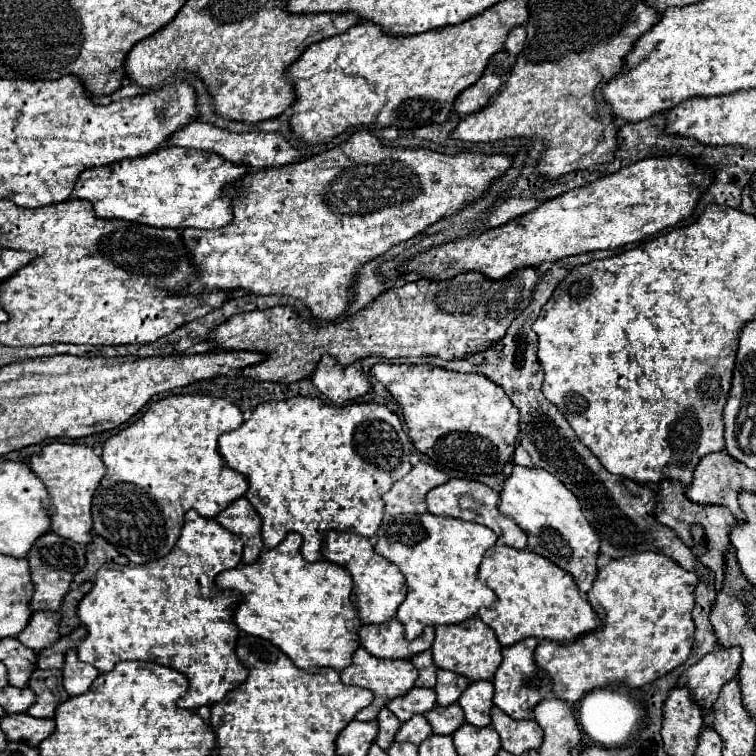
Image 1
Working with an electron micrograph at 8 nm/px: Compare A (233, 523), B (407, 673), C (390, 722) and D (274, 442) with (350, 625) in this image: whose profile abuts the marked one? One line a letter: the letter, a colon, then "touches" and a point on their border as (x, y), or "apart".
A: touches (255, 561)
B: touches (352, 660)
C: apart
D: touches (299, 549)

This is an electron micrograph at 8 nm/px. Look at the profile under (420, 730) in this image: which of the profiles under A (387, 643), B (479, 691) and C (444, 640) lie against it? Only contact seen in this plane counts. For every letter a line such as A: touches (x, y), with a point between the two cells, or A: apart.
A: apart
B: apart
C: apart

